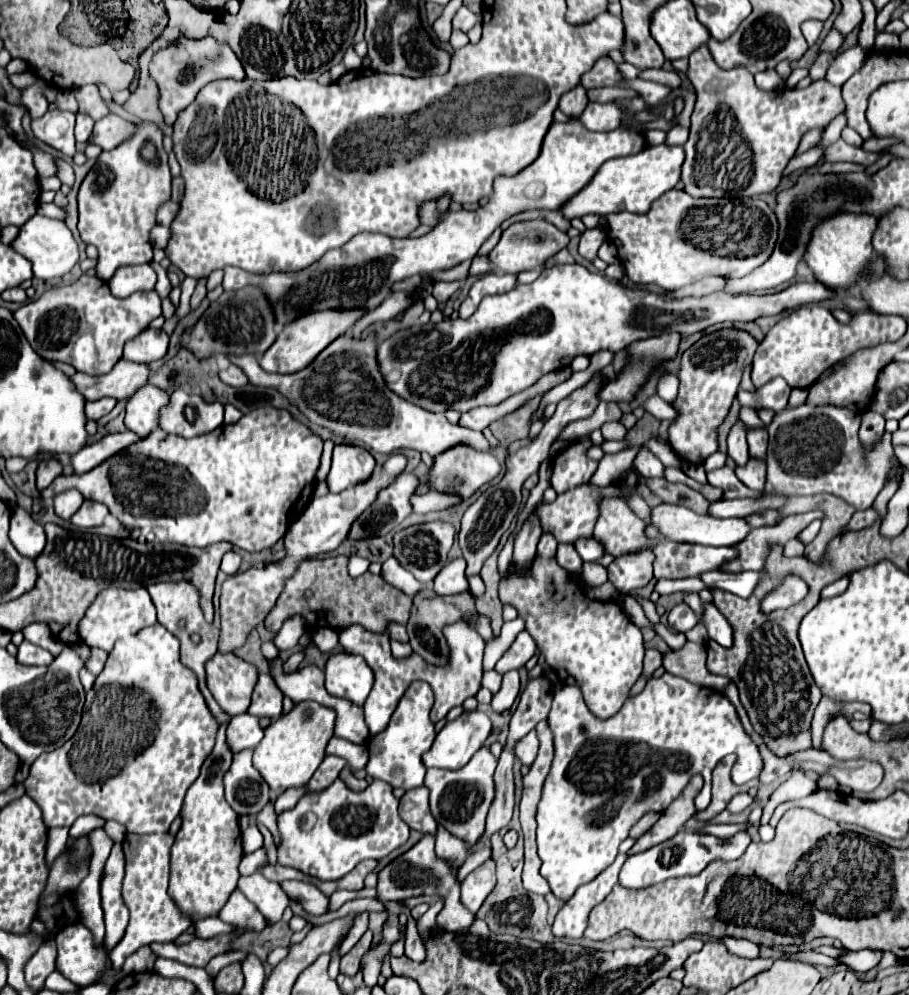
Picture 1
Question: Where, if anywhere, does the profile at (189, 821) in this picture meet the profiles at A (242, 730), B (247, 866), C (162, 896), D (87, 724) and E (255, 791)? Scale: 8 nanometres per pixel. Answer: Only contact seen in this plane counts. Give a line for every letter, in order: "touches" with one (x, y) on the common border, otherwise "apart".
A: touches (227, 740)
B: touches (238, 866)
C: touches (168, 884)
D: touches (200, 769)
E: touches (224, 788)

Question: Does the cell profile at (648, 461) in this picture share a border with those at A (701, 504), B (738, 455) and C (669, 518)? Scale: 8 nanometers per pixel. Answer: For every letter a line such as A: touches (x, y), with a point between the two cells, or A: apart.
A: touches (652, 478)
B: apart
C: apart

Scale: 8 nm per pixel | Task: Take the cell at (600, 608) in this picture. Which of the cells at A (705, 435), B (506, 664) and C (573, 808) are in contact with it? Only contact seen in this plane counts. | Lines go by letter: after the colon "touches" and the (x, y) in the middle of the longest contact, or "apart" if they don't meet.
A: apart
B: touches (533, 639)
C: touches (591, 710)

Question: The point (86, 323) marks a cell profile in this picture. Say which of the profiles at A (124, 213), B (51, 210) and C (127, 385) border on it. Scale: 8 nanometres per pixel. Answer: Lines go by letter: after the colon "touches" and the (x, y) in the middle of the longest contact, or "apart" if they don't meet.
A: touches (115, 295)
B: apart
C: touches (99, 374)

